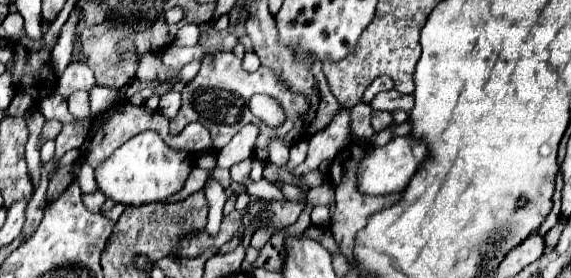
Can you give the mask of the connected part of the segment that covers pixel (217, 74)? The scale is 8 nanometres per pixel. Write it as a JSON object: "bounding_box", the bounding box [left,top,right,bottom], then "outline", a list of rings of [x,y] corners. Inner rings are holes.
{"bounding_box":[171,51,309,162],"outline":[[[219,51],[215,55],[207,55],[201,63],[201,69],[199,73],[183,87],[181,91],[181,97],[183,97],[183,105],[181,105],[181,111],[177,115],[175,121],[171,121],[171,131],[177,133],[181,131],[187,123],[193,123],[193,121],[199,121],[203,123],[209,131],[211,131],[211,137],[213,137],[213,149],[223,149],[231,137],[247,123],[255,123],[261,133],[259,133],[259,145],[255,145],[255,155],[261,159],[261,162],[267,162],[268,153],[267,145],[269,144],[269,137],[279,137],[289,147],[293,146],[303,136],[303,125],[301,123],[301,115],[305,114],[309,107],[309,100],[302,93],[293,93],[293,91],[287,91],[277,75],[267,69],[267,67],[259,67],[255,73],[247,73],[243,71],[241,67],[241,59],[235,57],[231,51]],[[253,93],[265,93],[265,95],[273,95],[279,105],[283,107],[286,121],[279,127],[269,127],[265,125],[263,127],[263,121],[259,121],[251,111],[249,111],[249,97]]]}

